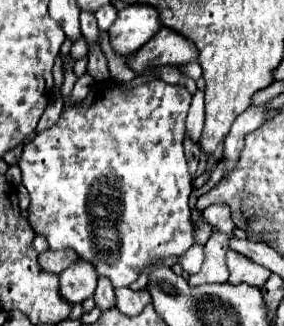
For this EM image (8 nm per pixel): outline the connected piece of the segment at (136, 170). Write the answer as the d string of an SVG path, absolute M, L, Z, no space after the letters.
M155 79L155 81L149 81L139 87L123 91L121 85L115 81L101 81L101 83L91 85L89 95L81 103L63 111L59 121L51 129L39 133L31 143L27 143L23 147L19 169L23 173L23 185L31 197L31 203L27 209L27 213L29 213L27 221L35 233L39 233L47 239L51 251L73 249L79 255L79 259L89 261L95 267L97 275L107 277L113 287L129 287L133 281L137 281L139 273L145 267L149 267L151 263L155 263L167 255L183 255L193 245L193 223L191 223L191 211L189 211L189 203L187 203L193 187L191 187L187 159L183 153L185 117L189 111L189 103L191 103L191 93L183 85L169 85L165 81Z

